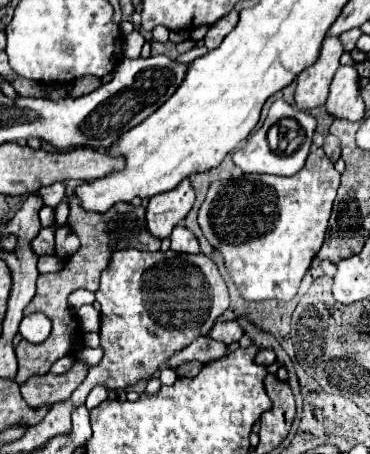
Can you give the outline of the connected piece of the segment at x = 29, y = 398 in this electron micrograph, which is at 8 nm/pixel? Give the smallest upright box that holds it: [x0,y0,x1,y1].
[22,359,88,409]

